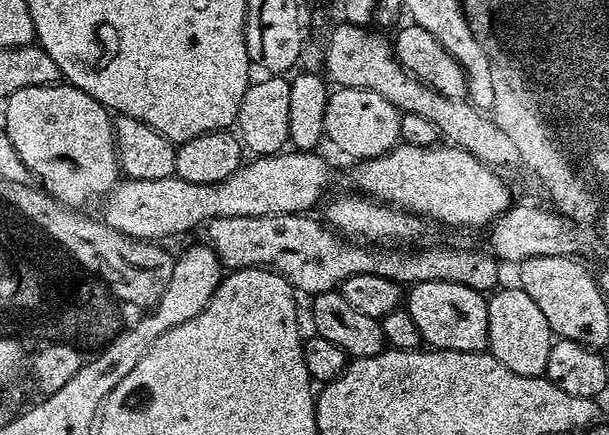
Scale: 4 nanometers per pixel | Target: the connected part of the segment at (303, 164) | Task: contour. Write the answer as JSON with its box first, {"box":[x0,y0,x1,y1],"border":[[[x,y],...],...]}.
{"box":[101,149,330,241],"border":[[[283,149],[276,155],[259,155],[243,162],[241,167],[219,183],[212,185],[198,185],[192,181],[184,181],[174,175],[169,175],[156,181],[143,179],[123,178],[114,184],[114,188],[101,204],[101,218],[112,229],[122,235],[129,235],[131,239],[148,239],[151,241],[165,240],[165,235],[178,235],[181,231],[188,231],[192,227],[199,227],[218,216],[248,216],[248,215],[297,215],[309,212],[309,207],[314,207],[323,202],[327,194],[326,186],[330,183],[330,167],[314,155],[310,149]]]}

